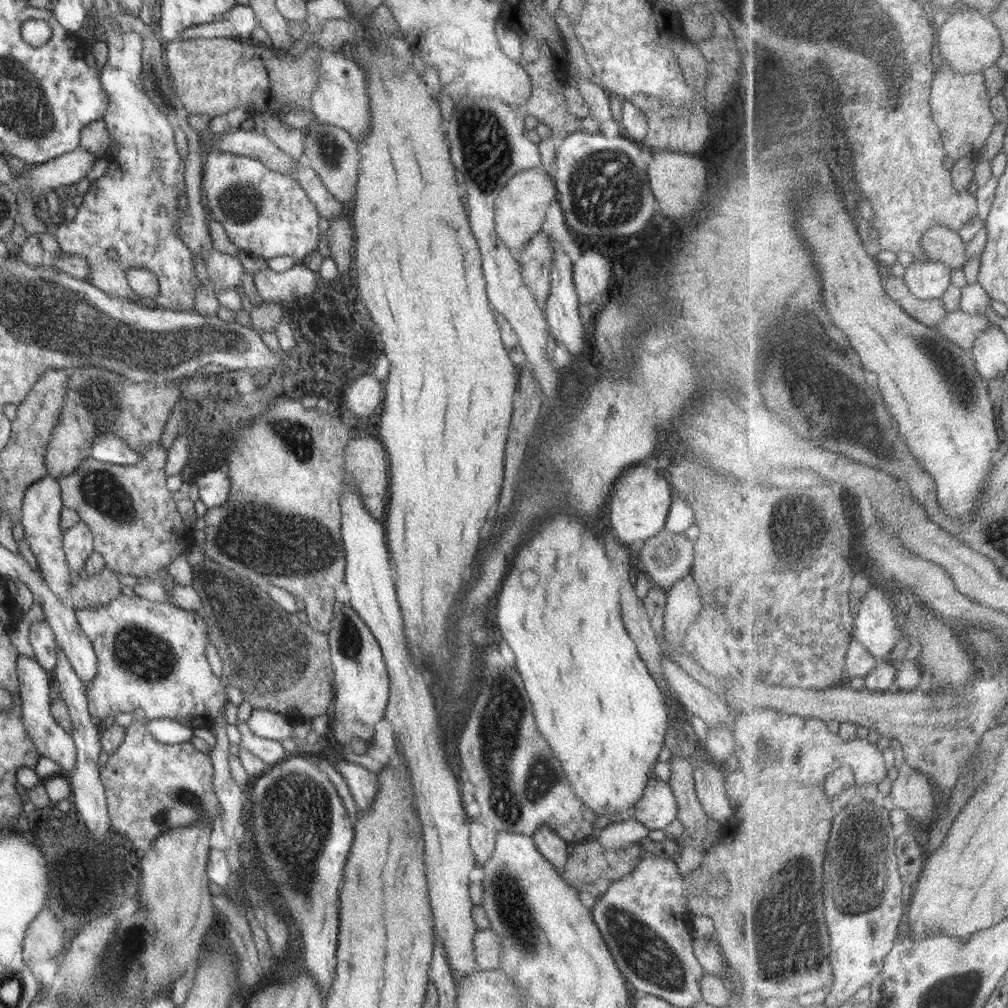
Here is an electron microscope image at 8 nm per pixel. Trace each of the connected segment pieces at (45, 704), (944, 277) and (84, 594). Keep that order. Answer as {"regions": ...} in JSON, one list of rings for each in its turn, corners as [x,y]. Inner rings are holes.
{"regions":[[[[20,655],[17,658],[17,675],[19,678],[19,697],[22,704],[22,722],[27,728],[27,733],[35,744],[39,756],[45,756],[57,762],[64,772],[64,776],[73,773],[76,766],[77,748],[69,732],[66,732],[52,717],[50,712],[50,678],[34,658]]],[[[917,259],[904,276],[912,292],[922,299],[943,299],[952,284],[952,267],[942,261]]],[[[104,568],[98,575],[74,580],[74,584],[71,586],[71,605],[75,609],[85,609],[100,606],[101,604],[106,606],[112,599],[115,599],[117,595],[121,594],[122,586],[118,581],[118,574],[108,568]]]]}

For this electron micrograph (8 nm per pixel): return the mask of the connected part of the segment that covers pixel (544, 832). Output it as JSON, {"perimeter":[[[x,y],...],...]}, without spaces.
{"perimeter":[[[548,826],[540,827],[532,838],[542,856],[549,860],[559,873],[562,873],[569,855],[566,841]]]}

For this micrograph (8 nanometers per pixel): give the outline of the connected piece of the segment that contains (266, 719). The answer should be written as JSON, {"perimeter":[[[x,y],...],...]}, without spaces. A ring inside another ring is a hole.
{"perimeter":[[[254,709],[247,725],[256,736],[280,742],[291,735],[293,727],[284,715],[266,709]]]}

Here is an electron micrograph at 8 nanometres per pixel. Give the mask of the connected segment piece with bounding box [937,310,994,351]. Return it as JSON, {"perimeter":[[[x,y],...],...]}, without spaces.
{"perimeter":[[[960,310],[949,313],[937,328],[950,340],[970,351],[974,350],[976,341],[992,325],[990,318],[984,314],[970,314]]]}

